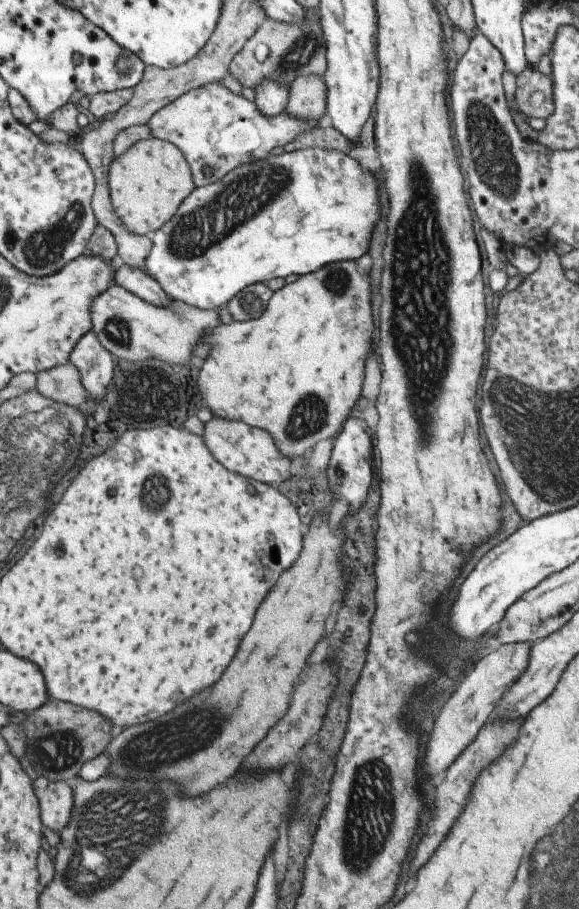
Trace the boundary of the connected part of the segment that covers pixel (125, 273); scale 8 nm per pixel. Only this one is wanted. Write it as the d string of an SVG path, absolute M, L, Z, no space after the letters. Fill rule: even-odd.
M117 260L113 266L116 268L113 272L113 285L116 284L157 308L169 308L170 299L152 276L147 276L143 270L131 268Z

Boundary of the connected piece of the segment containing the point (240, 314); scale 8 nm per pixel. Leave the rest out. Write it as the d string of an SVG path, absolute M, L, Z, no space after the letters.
M264 283L250 284L228 300L224 308L227 308L233 321L245 322L262 313L270 293L271 290Z

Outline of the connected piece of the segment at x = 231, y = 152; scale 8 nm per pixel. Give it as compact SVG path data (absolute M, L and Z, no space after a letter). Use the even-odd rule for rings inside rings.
M207 83L174 98L157 110L147 121L151 137L177 146L187 162L195 187L207 186L223 178L235 166L257 162L273 150L293 142L301 132L317 126L315 122L301 122L282 111L275 116L259 114L254 102L231 93L221 83ZM209 168L209 176L203 170Z

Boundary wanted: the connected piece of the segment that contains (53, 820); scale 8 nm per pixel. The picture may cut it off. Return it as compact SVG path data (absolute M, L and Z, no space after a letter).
M41 776L32 781L33 794L37 798L40 821L51 832L58 833L67 822L73 808L71 783L49 782Z

